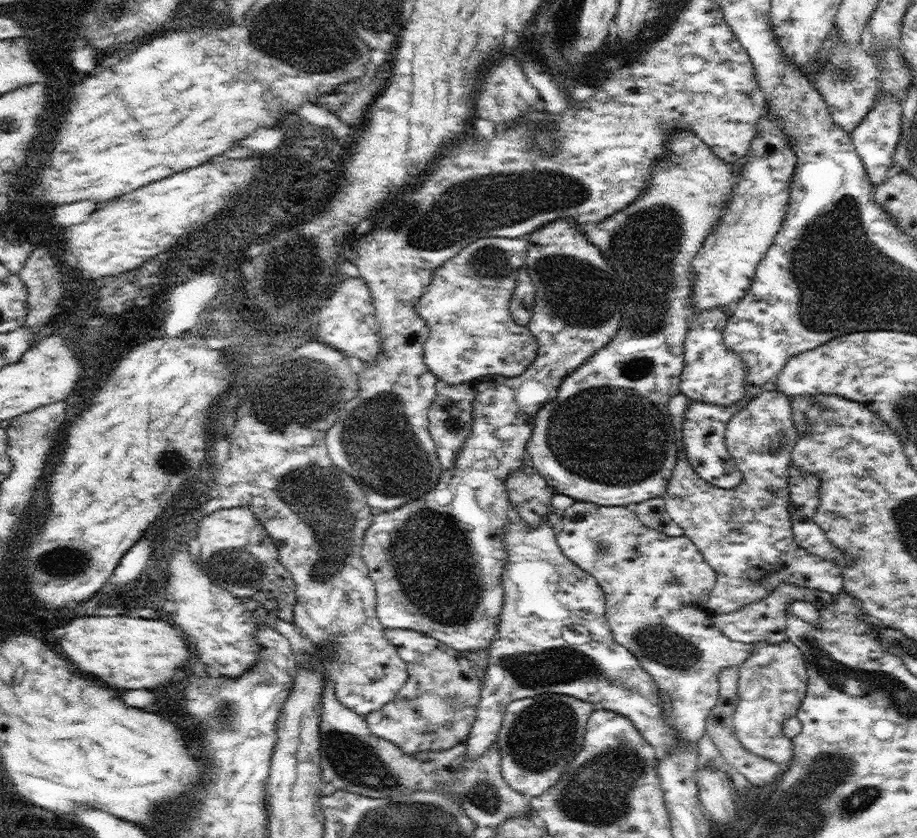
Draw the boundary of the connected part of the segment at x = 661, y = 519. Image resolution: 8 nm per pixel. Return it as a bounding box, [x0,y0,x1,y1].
[631,498,683,536]

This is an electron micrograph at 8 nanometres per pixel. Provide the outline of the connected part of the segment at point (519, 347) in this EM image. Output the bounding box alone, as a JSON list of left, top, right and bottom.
[415,238,537,384]

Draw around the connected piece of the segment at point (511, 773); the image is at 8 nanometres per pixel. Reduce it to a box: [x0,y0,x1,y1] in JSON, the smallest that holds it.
[495,694,593,798]

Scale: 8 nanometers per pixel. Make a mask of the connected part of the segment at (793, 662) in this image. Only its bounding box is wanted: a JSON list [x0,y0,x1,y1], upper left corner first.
[733,642,807,770]

